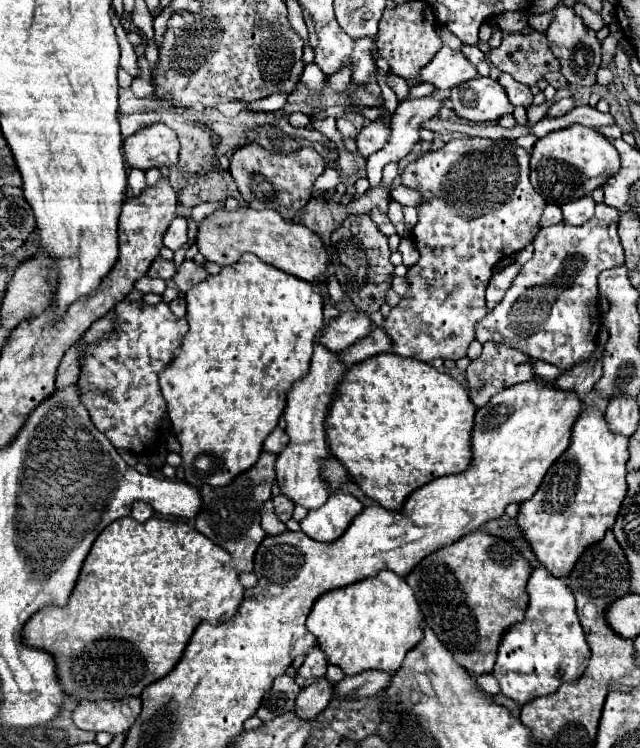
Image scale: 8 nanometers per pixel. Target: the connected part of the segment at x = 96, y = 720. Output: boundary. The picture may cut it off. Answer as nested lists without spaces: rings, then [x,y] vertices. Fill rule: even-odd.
[[[140,698],[132,700],[102,700],[102,702],[80,702],[72,714],[74,724],[80,730],[90,732],[128,732],[142,710]]]

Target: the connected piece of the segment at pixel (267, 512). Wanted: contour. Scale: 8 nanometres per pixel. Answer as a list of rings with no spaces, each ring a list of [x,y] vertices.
[[[266,500],[262,510],[260,510],[260,516],[262,516],[262,528],[268,532],[268,534],[280,534],[286,530],[284,524],[280,524],[280,520],[276,520],[276,514],[274,514],[274,506],[272,506],[272,500]]]

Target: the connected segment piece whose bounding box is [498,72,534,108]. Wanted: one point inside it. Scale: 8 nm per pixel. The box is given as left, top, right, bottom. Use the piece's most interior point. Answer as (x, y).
(520, 95)

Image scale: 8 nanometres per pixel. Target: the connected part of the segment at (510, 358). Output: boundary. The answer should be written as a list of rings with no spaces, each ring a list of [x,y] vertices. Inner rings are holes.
[[[484,344],[482,356],[472,360],[468,370],[466,370],[466,382],[468,382],[468,394],[470,400],[476,404],[476,408],[482,408],[488,404],[488,400],[502,392],[504,388],[516,384],[516,382],[526,382],[534,378],[532,370],[532,360],[528,356],[522,356],[522,352],[514,352],[512,348],[504,348],[504,344]]]

